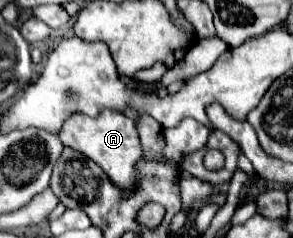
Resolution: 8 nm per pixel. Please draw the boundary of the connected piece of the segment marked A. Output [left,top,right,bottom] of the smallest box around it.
[59,109,143,195]

